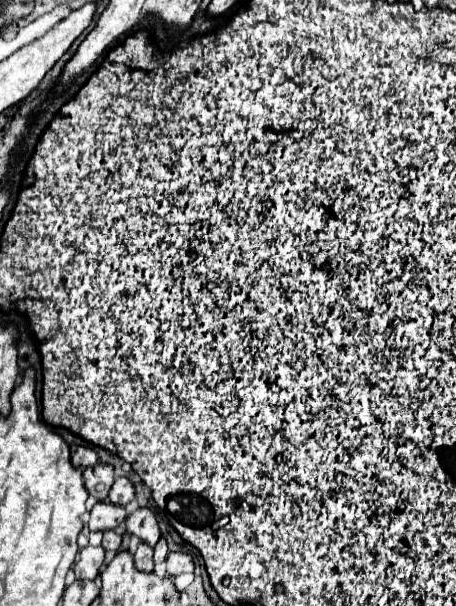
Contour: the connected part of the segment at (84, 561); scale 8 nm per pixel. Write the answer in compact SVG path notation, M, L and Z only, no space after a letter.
M83 547L79 551L79 561L75 563L73 571L77 579L95 579L99 575L99 569L105 561L105 551L103 547Z

